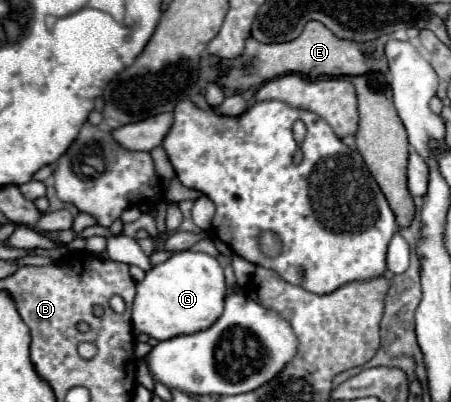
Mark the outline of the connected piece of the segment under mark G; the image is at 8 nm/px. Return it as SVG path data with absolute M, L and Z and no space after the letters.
M193 250L175 252L163 264L153 266L137 284L131 316L133 332L143 332L157 340L169 340L173 336L199 332L201 328L209 328L209 324L221 316L225 296L225 274L213 256Z

